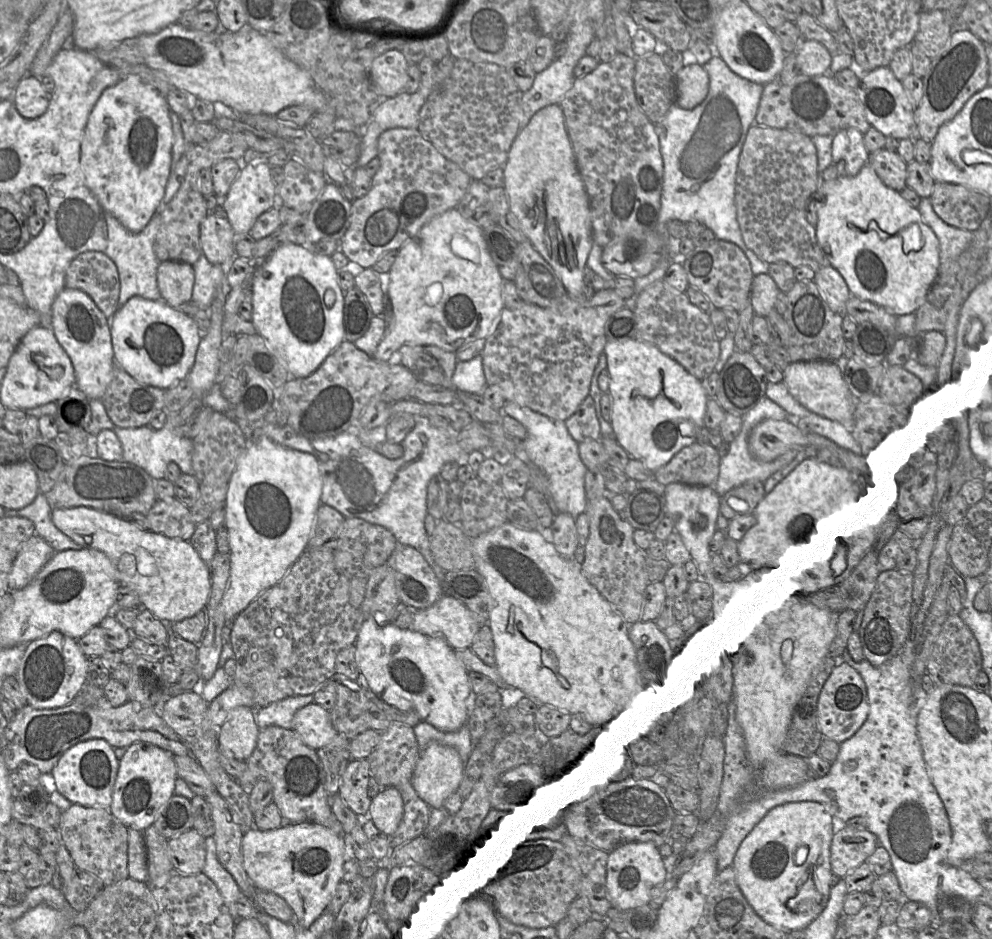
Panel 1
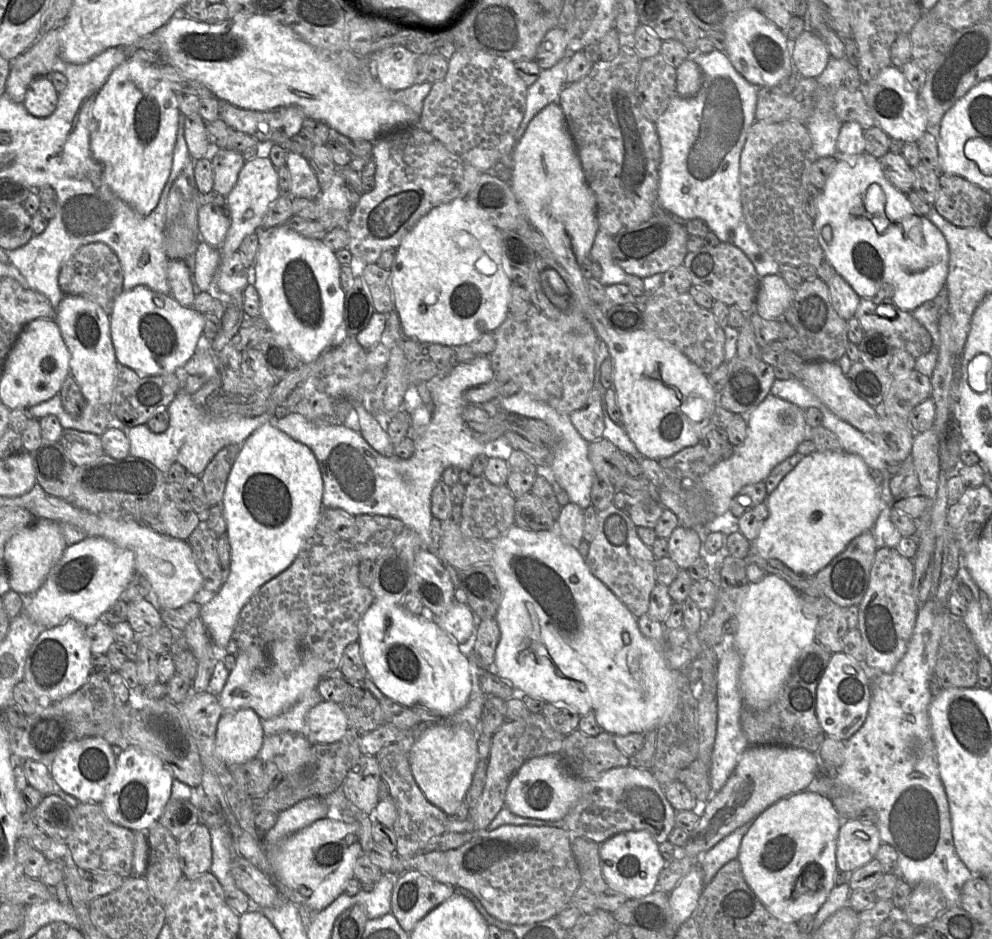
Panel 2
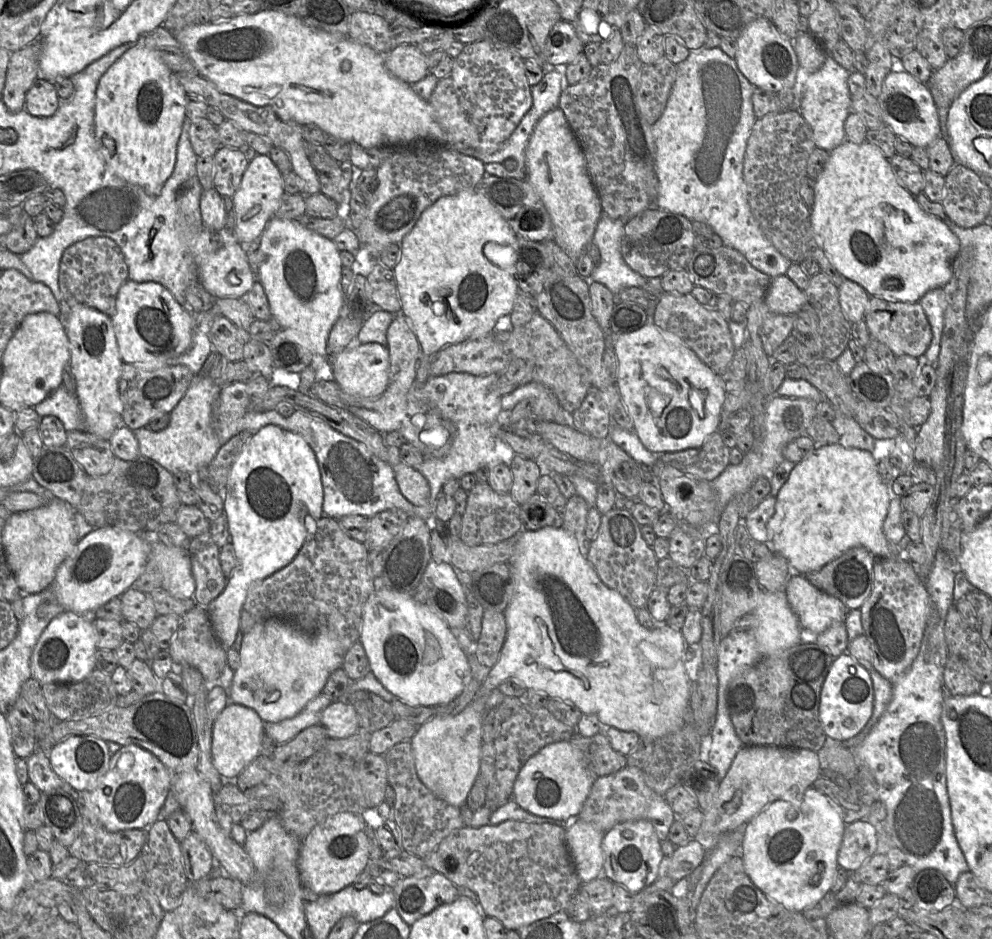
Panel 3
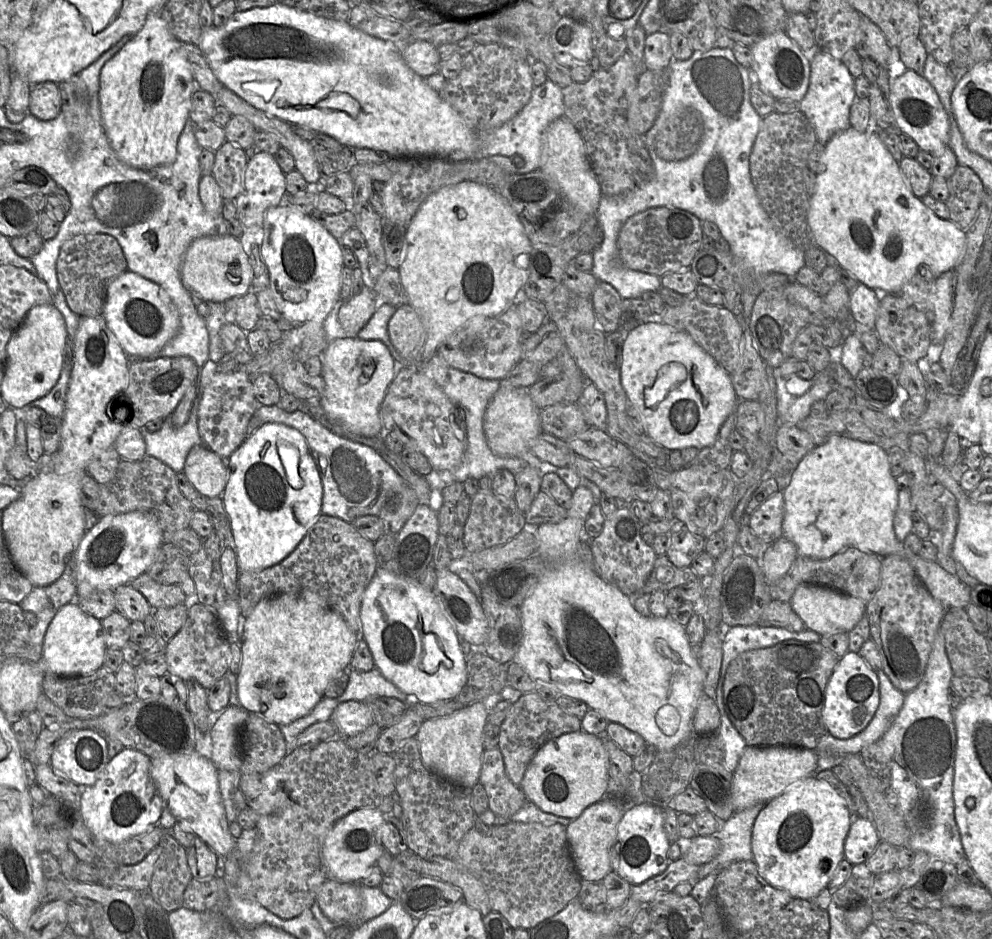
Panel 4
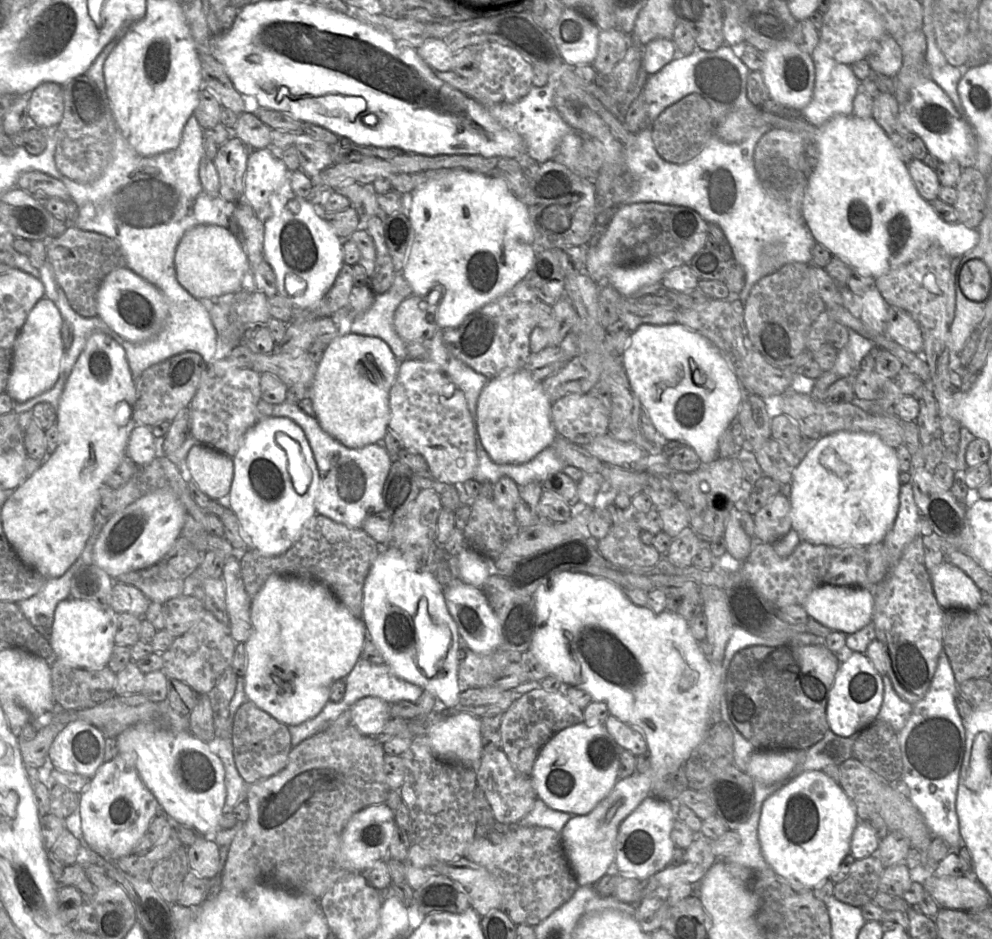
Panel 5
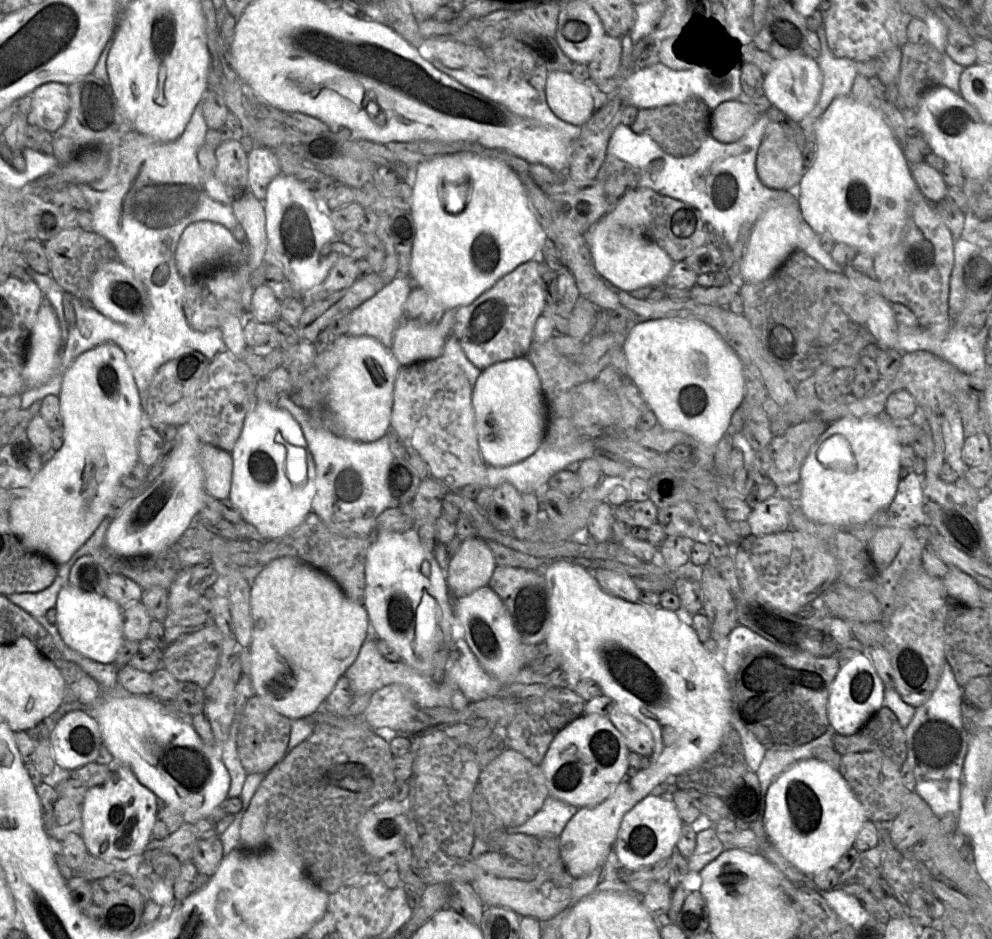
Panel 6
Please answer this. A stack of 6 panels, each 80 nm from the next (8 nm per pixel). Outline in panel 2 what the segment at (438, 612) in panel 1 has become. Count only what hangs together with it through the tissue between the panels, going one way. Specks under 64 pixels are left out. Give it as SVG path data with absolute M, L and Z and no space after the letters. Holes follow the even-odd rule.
M454 602L445 614L433 618L458 644L466 643L475 628L474 614L464 603Z

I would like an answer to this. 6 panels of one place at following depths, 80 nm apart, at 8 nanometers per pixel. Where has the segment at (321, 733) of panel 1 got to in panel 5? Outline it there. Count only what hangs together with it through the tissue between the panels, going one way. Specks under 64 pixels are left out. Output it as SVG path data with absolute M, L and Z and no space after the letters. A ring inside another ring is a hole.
M365 697L356 701L350 708L351 724L366 736L380 733L391 718L390 703L378 697Z

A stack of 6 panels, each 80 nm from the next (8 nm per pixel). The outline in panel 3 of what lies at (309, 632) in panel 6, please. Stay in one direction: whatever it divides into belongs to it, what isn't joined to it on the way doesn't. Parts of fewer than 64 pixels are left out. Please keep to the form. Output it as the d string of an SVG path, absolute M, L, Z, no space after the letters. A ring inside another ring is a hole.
M283 619L258 623L242 635L239 667L232 680L231 703L254 710L264 723L292 718L322 693L330 674L342 667L346 652L336 635L326 628L308 634Z

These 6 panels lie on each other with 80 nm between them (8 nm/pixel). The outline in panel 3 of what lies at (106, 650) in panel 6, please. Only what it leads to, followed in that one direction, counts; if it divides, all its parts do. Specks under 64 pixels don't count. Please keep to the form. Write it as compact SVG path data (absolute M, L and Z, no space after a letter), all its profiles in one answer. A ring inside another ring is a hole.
M64 610L52 619L37 641L30 659L31 678L44 684L77 683L96 667L98 635L92 619Z

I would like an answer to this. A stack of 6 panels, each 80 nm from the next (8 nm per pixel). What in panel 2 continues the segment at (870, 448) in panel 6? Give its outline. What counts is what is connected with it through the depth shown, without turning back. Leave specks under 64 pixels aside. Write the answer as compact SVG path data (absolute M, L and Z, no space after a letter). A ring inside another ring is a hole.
M816 451L805 456L787 474L778 487L766 499L769 515L751 547L765 559L777 559L798 575L814 577L850 542L867 530L871 530L879 517L883 503L871 470L857 454L837 451Z

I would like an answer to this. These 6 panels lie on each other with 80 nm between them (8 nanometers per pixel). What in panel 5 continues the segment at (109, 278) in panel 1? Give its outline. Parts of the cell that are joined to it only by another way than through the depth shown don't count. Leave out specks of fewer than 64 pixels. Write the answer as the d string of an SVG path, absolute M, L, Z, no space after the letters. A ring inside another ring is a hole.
M68 224L63 234L45 241L45 246L46 258L53 268L55 281L63 289L70 307L82 317L97 316L97 293L102 281L113 270L126 266L120 244L104 234Z

